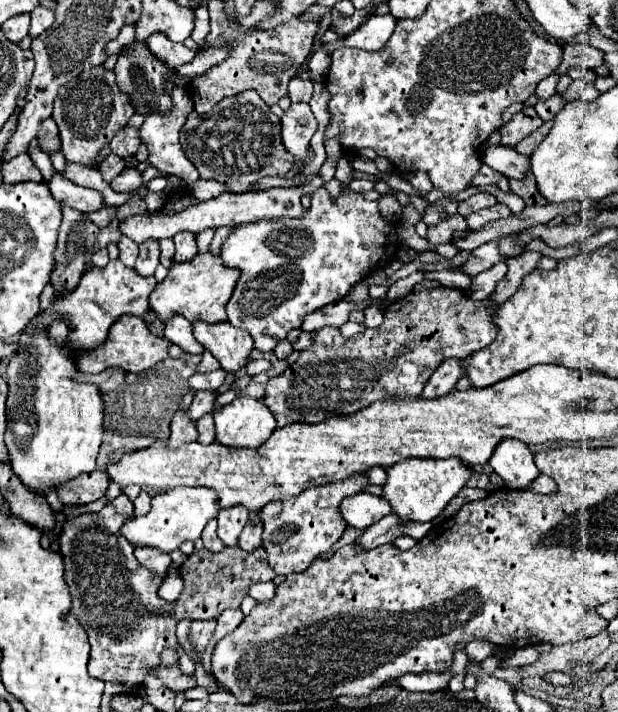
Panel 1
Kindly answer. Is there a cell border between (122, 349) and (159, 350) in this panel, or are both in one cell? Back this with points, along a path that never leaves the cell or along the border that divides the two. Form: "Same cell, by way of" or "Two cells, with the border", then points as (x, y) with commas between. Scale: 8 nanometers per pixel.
Same cell, by way of (140, 349)

